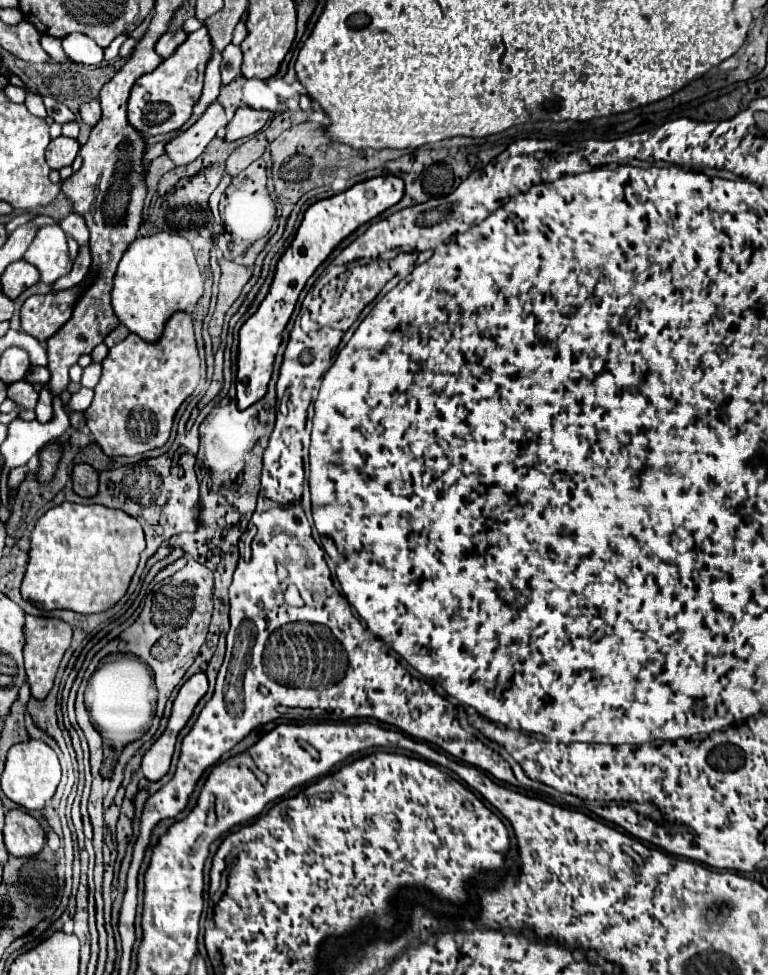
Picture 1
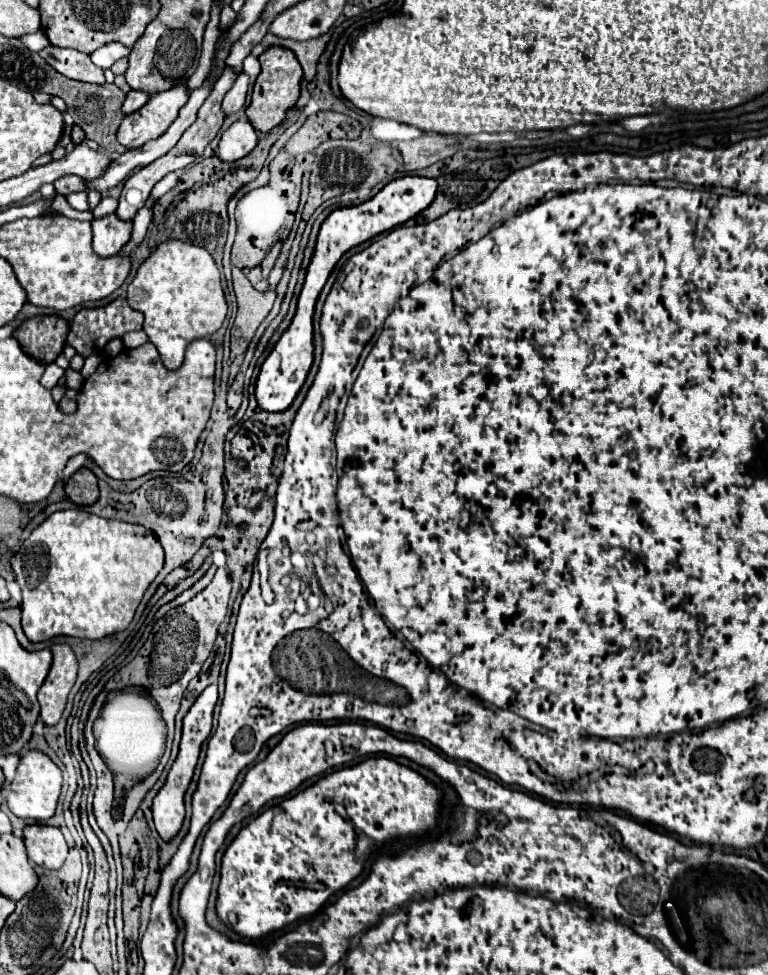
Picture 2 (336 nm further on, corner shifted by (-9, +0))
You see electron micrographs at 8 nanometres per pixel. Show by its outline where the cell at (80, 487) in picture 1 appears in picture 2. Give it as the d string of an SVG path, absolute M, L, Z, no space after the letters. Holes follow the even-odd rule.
M82 467L64 483L64 491L72 503L92 505L98 499L98 479L90 469Z

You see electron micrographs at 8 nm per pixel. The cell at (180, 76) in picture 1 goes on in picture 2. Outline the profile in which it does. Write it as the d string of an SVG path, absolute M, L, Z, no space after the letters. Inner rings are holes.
M176 85L168 91L152 95L152 99L140 111L124 115L116 131L118 143L126 149L134 149L160 137L174 123L186 101L188 91L184 85Z

